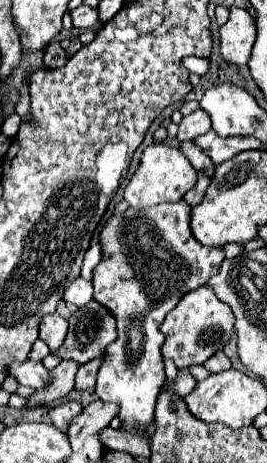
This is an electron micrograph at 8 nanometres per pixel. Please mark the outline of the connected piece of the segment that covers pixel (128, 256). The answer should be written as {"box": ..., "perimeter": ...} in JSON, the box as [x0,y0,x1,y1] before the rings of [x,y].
{"box":[94,201,224,437],"perimeter":[[[186,201],[162,203],[148,209],[128,209],[122,217],[114,215],[108,219],[106,227],[100,233],[100,243],[104,249],[104,261],[94,271],[94,299],[104,305],[118,321],[118,339],[106,347],[106,361],[98,371],[96,395],[102,401],[116,403],[120,407],[118,419],[122,421],[124,431],[136,433],[144,437],[150,423],[154,423],[154,409],[158,393],[166,381],[164,375],[164,359],[160,347],[164,343],[164,335],[160,333],[160,325],[166,315],[178,305],[178,301],[196,287],[206,285],[206,281],[218,273],[220,263],[224,261],[222,249],[204,247],[196,243],[192,229],[188,227],[192,217],[192,207]]]}

